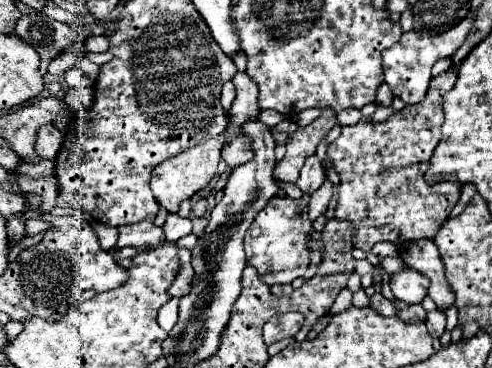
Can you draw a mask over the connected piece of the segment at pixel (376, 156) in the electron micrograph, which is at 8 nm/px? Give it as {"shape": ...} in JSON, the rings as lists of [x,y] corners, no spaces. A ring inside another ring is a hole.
{"shape":[[[445,71],[431,79],[429,91],[425,99],[417,105],[405,105],[401,111],[393,113],[383,123],[369,123],[367,117],[363,117],[355,127],[343,127],[337,141],[329,143],[327,157],[333,163],[333,169],[339,173],[341,187],[339,187],[339,201],[335,207],[335,219],[343,219],[353,223],[355,235],[353,245],[371,251],[371,247],[377,241],[391,241],[397,247],[403,247],[403,243],[409,243],[411,239],[433,239],[435,231],[443,225],[447,215],[451,213],[453,205],[459,201],[461,185],[443,181],[443,183],[427,183],[425,171],[427,171],[427,145],[439,143],[439,127],[443,123],[443,95],[453,89],[457,79],[457,71]]]}

